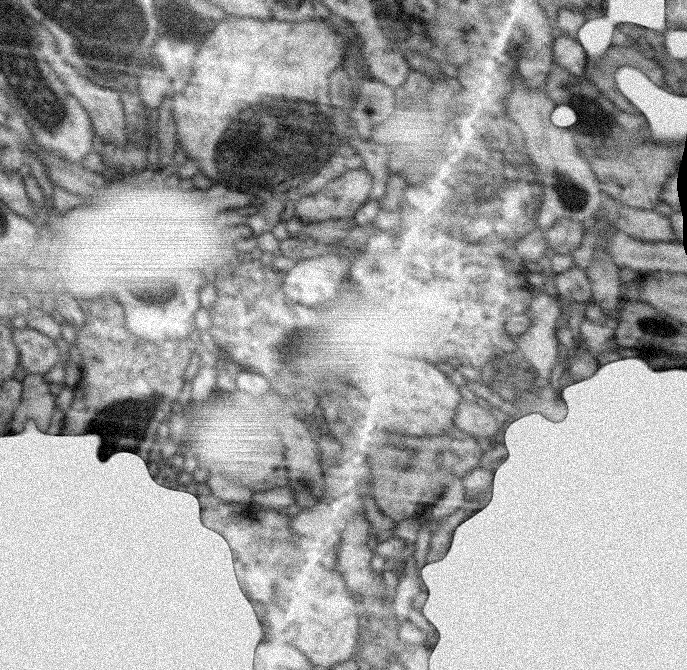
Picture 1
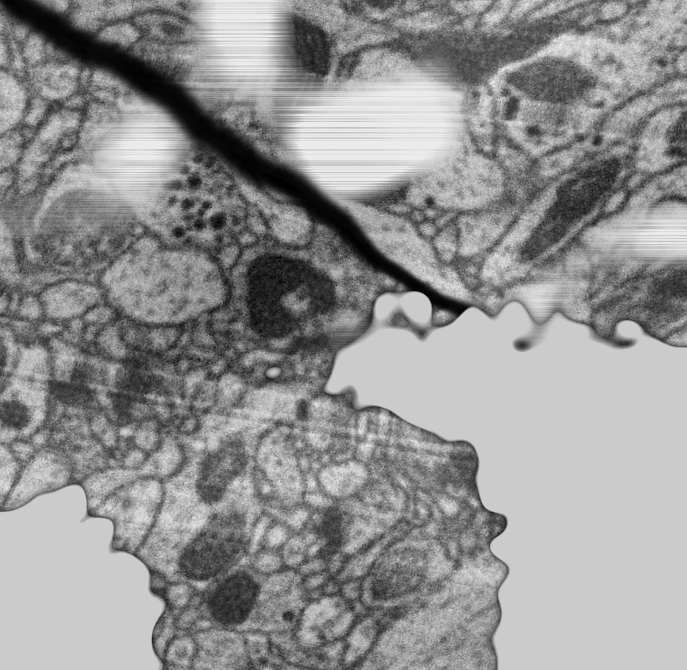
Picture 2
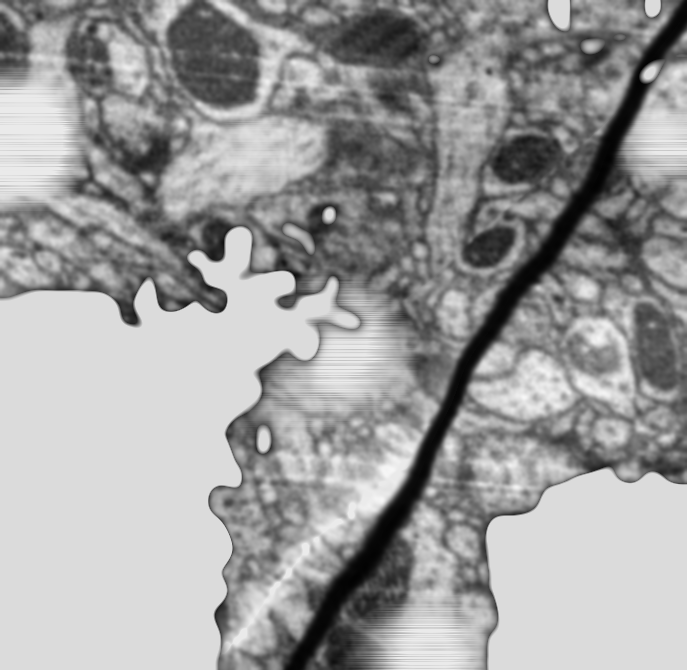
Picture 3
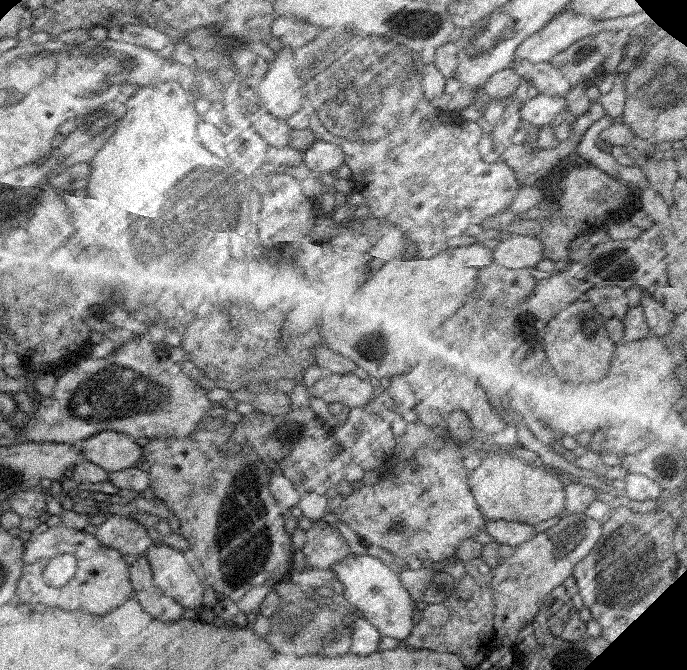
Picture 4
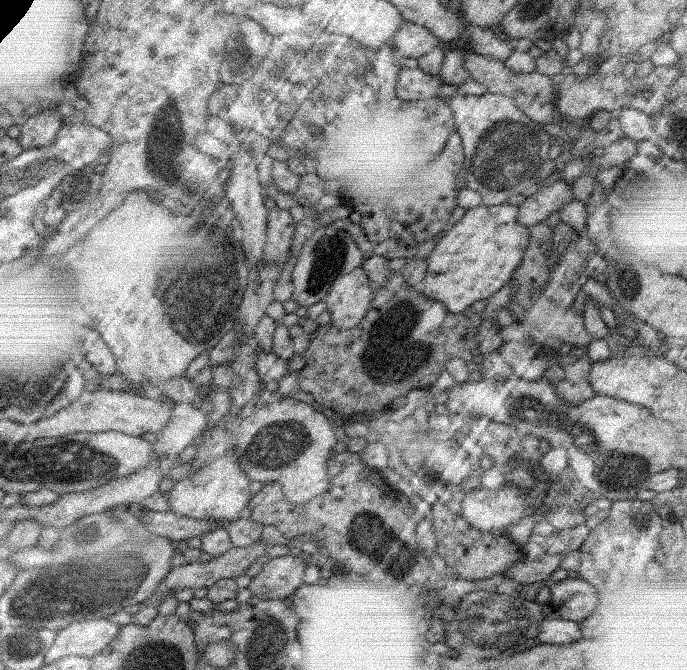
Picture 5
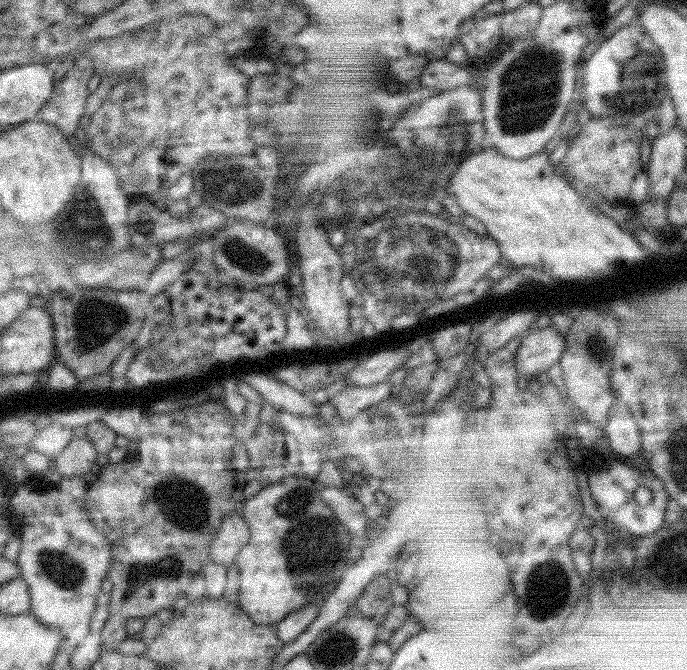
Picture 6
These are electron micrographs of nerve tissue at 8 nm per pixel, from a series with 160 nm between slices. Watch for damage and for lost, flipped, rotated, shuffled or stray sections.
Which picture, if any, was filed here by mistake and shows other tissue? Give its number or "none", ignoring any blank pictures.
none

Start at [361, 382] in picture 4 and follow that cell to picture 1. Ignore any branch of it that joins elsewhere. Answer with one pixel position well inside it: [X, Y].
[299, 444]

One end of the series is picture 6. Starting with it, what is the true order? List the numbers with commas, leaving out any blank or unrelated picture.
6, 3, 2, 5, 1, 4

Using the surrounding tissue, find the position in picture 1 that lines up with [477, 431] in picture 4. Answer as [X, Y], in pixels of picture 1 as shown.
[334, 551]

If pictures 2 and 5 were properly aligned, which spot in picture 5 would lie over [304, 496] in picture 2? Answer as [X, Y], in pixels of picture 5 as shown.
[517, 498]

